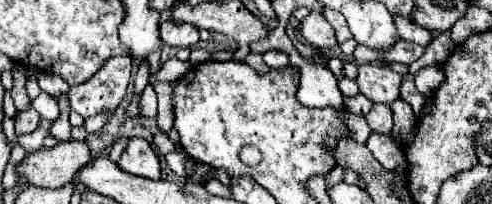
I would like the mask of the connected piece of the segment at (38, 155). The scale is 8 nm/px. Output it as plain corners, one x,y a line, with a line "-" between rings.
60,142
54,148
38,148
34,152
26,152
24,160
16,164
16,174
20,180
26,180
30,186
40,188
60,188
72,180
78,168
82,168
90,160
90,150
84,142

